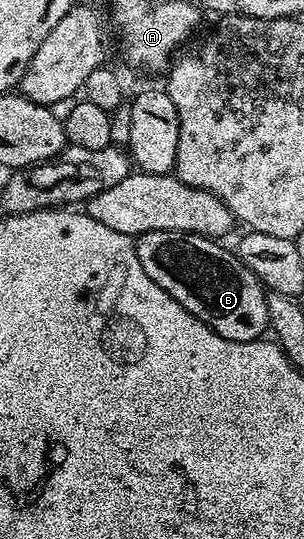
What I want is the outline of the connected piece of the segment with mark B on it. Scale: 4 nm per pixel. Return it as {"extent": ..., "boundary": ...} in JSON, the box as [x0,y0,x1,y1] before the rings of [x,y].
{"extent":[135,230,269,342],"boundary":[[[154,230],[153,232],[143,232],[141,236],[135,237],[136,253],[138,262],[142,262],[142,270],[174,298],[194,318],[206,322],[210,330],[214,330],[222,338],[233,340],[234,342],[250,342],[259,340],[269,331],[268,322],[268,292],[260,279],[252,273],[235,251],[227,252],[223,248],[223,243],[207,236],[196,236],[192,232],[167,232],[166,230]]]}

